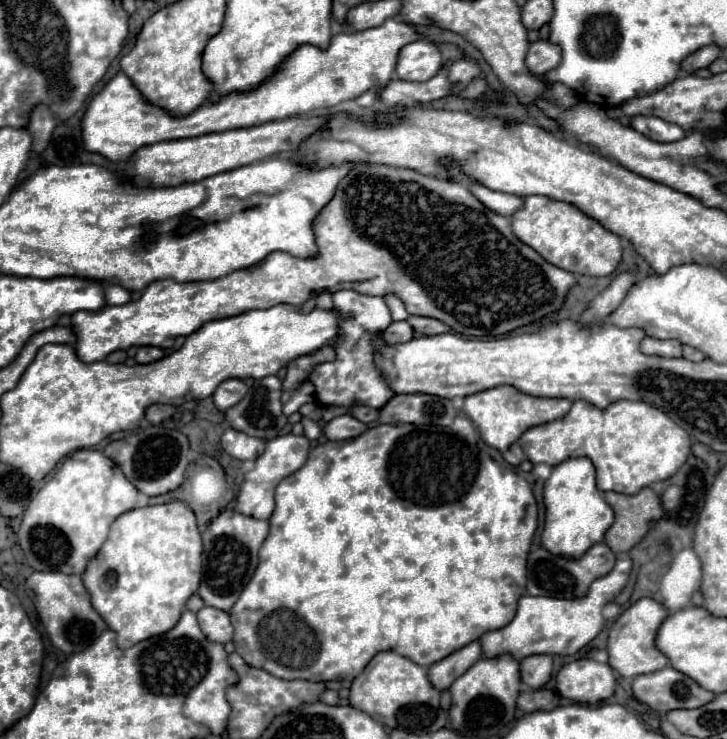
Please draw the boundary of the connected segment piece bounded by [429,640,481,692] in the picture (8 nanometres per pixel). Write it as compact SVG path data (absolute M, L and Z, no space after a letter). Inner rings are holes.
M475 640L475 642L467 644L465 648L449 654L447 658L435 662L429 668L429 682L439 692L445 692L445 688L449 690L451 682L455 682L455 678L459 678L467 668L471 668L479 658L481 658L481 646Z

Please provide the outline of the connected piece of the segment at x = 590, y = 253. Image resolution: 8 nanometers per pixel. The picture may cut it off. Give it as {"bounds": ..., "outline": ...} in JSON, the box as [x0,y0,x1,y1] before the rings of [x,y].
{"bounds":[511,196,623,278],"outline":[[[527,196],[523,210],[517,210],[511,216],[511,228],[521,242],[527,242],[527,246],[547,258],[547,262],[573,274],[597,278],[609,276],[617,270],[623,256],[621,238],[617,234],[603,228],[597,220],[581,214],[575,206],[559,200],[549,200],[545,196]]]}

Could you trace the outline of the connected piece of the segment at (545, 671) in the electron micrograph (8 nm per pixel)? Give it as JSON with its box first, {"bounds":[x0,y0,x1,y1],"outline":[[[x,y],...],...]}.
{"bounds":[521,654,553,688],"outline":[[[547,654],[541,656],[527,656],[521,660],[521,680],[529,688],[543,688],[545,682],[551,678],[553,660]]]}

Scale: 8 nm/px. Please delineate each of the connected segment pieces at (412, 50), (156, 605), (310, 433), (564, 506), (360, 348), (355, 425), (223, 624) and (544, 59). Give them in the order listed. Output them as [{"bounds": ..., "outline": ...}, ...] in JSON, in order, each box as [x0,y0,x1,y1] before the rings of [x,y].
[{"bounds":[397,40,443,82],"outline":[[[417,40],[401,48],[397,60],[397,78],[409,82],[431,80],[443,68],[439,48],[429,40]]]},{"bounds":[81,502,203,650],"outline":[[[185,502],[135,508],[121,514],[111,524],[107,542],[97,552],[97,556],[91,558],[81,578],[83,584],[87,586],[87,592],[91,594],[91,604],[95,606],[95,610],[99,610],[99,614],[103,614],[107,626],[117,634],[119,648],[125,650],[127,646],[135,646],[137,642],[165,634],[179,622],[187,600],[199,590],[203,574],[201,552],[203,544],[201,544],[201,534],[197,530],[195,514]]]},{"bounds":[301,418,321,440],"outline":[[[303,418],[301,424],[303,424],[303,428],[305,428],[305,438],[309,438],[309,440],[316,440],[319,438],[321,426],[319,426],[317,422],[313,422],[313,420],[309,420],[309,418]]]},{"bounds":[541,458,613,558],"outline":[[[571,458],[553,468],[545,482],[545,526],[541,542],[551,554],[581,558],[595,542],[603,542],[603,534],[611,528],[613,510],[605,502],[603,492],[595,486],[595,468],[589,458]]]},{"bounds":[307,290,395,410],"outline":[[[355,290],[335,292],[333,308],[339,314],[339,332],[329,342],[335,346],[335,362],[323,362],[323,366],[315,366],[315,370],[311,370],[307,380],[315,386],[315,400],[323,406],[363,404],[379,410],[395,396],[387,390],[387,382],[379,378],[379,370],[375,370],[375,350],[379,350],[375,342],[393,322],[389,308],[381,296],[365,296]]]},{"bounds":[323,414,369,440],"outline":[[[345,414],[345,416],[337,416],[333,418],[329,424],[323,426],[323,432],[329,440],[347,440],[347,438],[355,438],[359,434],[363,434],[369,426],[355,420],[353,416]]]},{"bounds":[197,606,233,644],"outline":[[[205,606],[197,612],[197,618],[199,618],[199,626],[203,630],[203,634],[207,634],[207,638],[211,642],[219,642],[219,644],[225,644],[231,640],[233,636],[233,626],[229,622],[229,614],[219,610],[219,608],[211,608],[211,606]]]},{"bounds":[525,40,561,76],"outline":[[[539,40],[539,42],[531,44],[527,58],[525,58],[525,66],[527,66],[527,70],[531,70],[531,74],[543,76],[545,72],[553,70],[559,64],[559,60],[561,60],[559,46]]]}]

